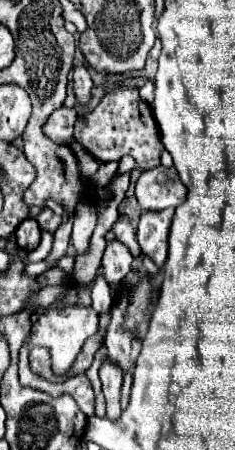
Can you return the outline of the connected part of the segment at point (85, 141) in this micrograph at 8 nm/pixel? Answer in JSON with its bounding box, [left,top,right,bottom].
[75,87,165,169]

